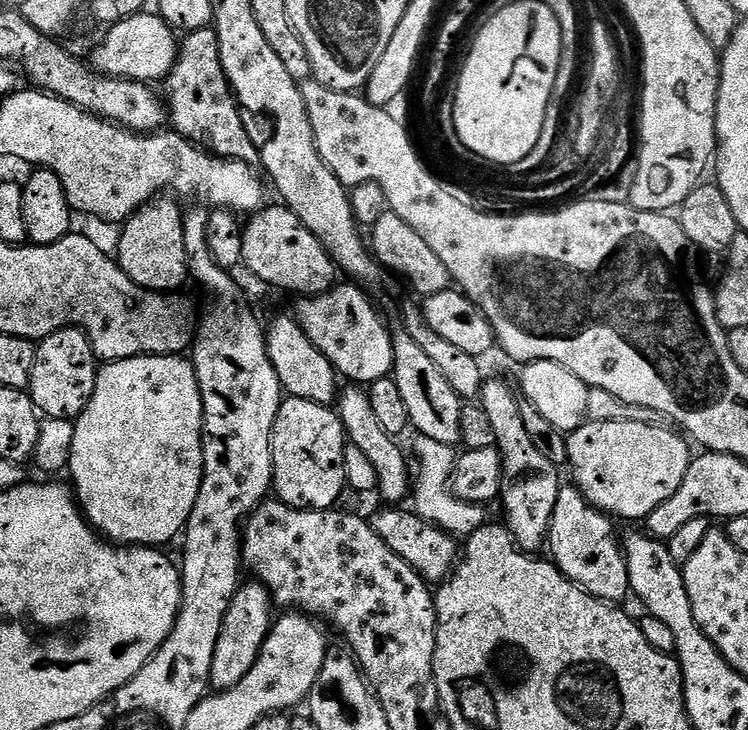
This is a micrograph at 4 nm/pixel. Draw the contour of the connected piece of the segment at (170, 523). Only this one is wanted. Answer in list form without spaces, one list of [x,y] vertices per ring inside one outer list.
[[[135,356],[125,360],[113,360],[105,363],[96,373],[94,394],[75,420],[74,446],[70,450],[70,462],[67,471],[72,472],[71,487],[80,505],[80,511],[88,519],[88,523],[96,529],[101,537],[107,538],[117,546],[165,546],[172,539],[179,537],[188,526],[190,510],[194,510],[194,502],[198,498],[198,490],[202,486],[204,473],[204,411],[202,398],[198,390],[198,378],[192,368],[191,359],[178,356]]]

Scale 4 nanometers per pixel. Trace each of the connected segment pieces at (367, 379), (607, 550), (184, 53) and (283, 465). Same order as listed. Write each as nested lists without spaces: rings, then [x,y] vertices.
[[[340,282],[333,286],[329,292],[318,292],[305,295],[296,304],[294,318],[302,326],[306,338],[318,346],[318,350],[332,363],[333,368],[341,377],[344,376],[356,386],[367,386],[378,382],[384,376],[392,375],[394,350],[392,349],[392,332],[384,325],[382,317],[376,313],[376,308],[371,304],[369,293],[352,282]]]
[[[575,486],[561,487],[550,518],[546,548],[552,551],[550,559],[566,579],[605,604],[620,606],[624,599],[629,599],[632,587],[622,540],[619,535],[616,537],[612,524],[613,517],[595,508]]]
[[[209,26],[187,33],[180,44],[180,55],[176,57],[172,73],[162,84],[162,96],[168,106],[171,127],[179,136],[203,142],[215,155],[223,159],[237,160],[251,168],[259,169],[260,150],[258,145],[250,142],[250,134],[246,134],[236,97],[231,94],[224,96],[223,92],[218,90],[221,72],[215,27]]]
[[[288,396],[281,403],[272,431],[272,483],[280,503],[313,512],[331,509],[335,505],[332,503],[346,492],[345,447],[344,427],[339,415],[329,405],[306,402],[302,398]]]

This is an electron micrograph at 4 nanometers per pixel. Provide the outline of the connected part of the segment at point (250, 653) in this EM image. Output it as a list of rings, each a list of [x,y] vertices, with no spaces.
[[[259,582],[251,583],[241,583],[236,589],[226,610],[222,630],[218,634],[218,646],[214,646],[214,662],[210,666],[208,683],[218,692],[225,692],[238,686],[238,682],[242,682],[242,678],[250,674],[274,623],[274,615],[272,616],[274,605],[268,588]]]

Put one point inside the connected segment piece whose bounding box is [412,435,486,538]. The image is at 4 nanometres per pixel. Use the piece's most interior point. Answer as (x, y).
(433, 501)

